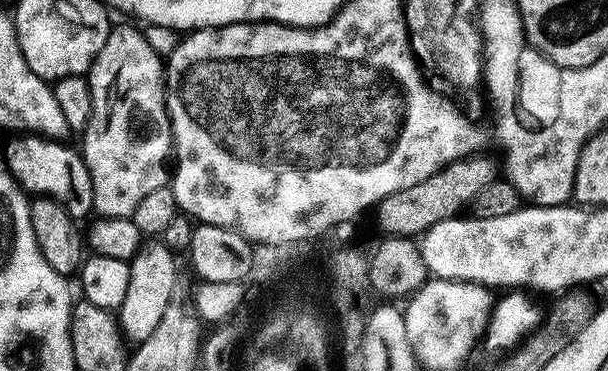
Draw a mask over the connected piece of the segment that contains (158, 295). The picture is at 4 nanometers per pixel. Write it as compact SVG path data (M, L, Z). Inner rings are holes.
M152 240L149 244L141 245L141 248L131 262L130 285L126 288L126 300L122 300L118 311L118 325L123 337L132 341L132 344L139 344L158 328L158 320L166 312L166 308L174 300L172 294L176 290L176 258L172 255L172 250L168 246L163 246L163 241Z

